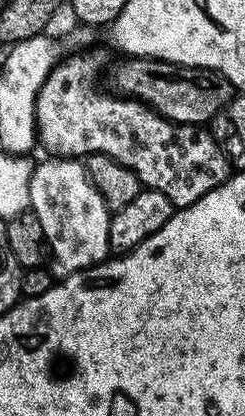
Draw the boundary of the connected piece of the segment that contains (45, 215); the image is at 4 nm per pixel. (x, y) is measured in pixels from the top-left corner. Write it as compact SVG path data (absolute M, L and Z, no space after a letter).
M58 156L44 157L44 162L34 167L29 180L30 209L41 220L41 232L46 249L55 257L53 270L56 275L66 276L76 274L85 268L107 261L112 253L109 244L109 224L112 211L108 210L101 192L93 188L93 180L89 180L89 172L83 167L78 158L61 158Z

